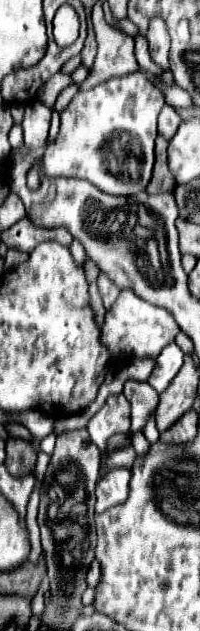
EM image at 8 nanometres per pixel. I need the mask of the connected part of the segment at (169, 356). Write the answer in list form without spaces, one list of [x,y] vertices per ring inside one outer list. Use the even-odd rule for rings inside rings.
[[[178,344],[166,346],[156,360],[156,366],[152,370],[152,376],[148,378],[148,384],[152,384],[158,392],[166,390],[182,366],[182,356],[184,356],[184,352],[180,350]]]

